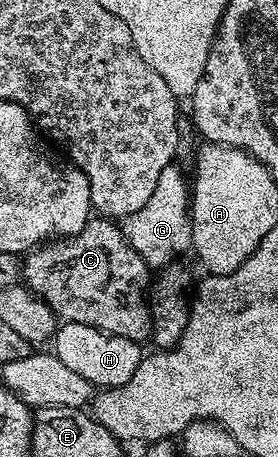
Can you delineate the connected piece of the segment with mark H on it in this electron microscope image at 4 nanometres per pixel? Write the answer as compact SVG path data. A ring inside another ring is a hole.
M60 323L53 337L53 353L76 374L81 374L96 389L120 388L137 374L137 366L143 360L144 349L140 341L114 336L97 330L88 324Z

